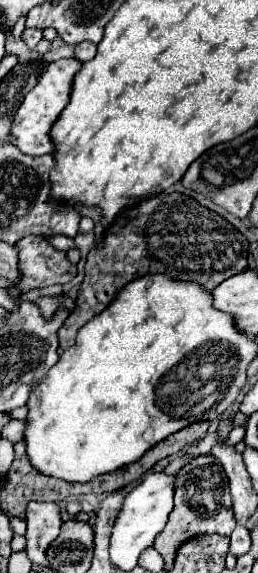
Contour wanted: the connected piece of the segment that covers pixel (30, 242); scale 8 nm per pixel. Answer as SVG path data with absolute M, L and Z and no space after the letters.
M28 235L22 243L16 243L16 247L20 251L22 271L16 289L28 293L48 285L64 285L76 277L76 265L72 265L66 253L54 249L46 239Z

